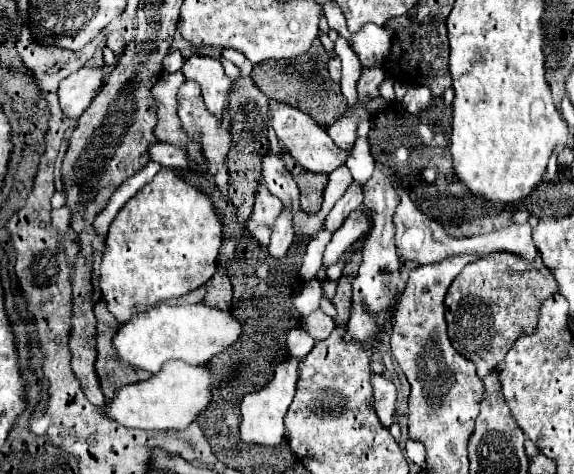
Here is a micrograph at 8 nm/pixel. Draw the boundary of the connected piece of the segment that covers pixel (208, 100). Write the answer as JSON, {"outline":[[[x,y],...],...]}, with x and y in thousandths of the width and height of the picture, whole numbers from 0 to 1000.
{"outline":[[[336,112],[322,124],[315,154],[326,167],[336,167],[350,179],[361,230],[371,243],[385,247],[389,230],[395,226],[395,205],[399,205],[399,188],[402,188],[402,167],[392,158],[385,133],[371,120]]]}

